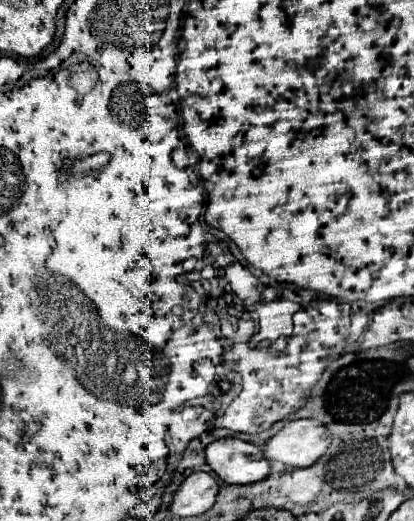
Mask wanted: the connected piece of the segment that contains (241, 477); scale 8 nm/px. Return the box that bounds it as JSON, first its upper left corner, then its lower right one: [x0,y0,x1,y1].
[206,438,272,486]

